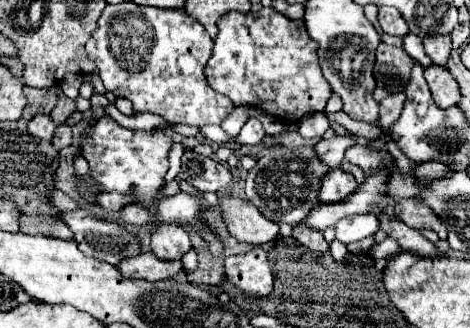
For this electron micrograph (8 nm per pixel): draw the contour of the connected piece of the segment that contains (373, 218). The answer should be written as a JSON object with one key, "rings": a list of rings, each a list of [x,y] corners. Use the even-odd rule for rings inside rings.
{"rings":[[[357,215],[357,217],[345,217],[335,225],[337,239],[345,245],[361,241],[365,237],[371,237],[379,231],[379,219],[377,215]]]}

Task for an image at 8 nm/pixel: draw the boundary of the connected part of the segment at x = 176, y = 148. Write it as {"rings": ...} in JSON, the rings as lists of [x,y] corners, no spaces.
{"rings":[[[175,143],[175,145],[171,147],[171,151],[169,151],[169,171],[167,171],[167,175],[165,175],[167,181],[171,181],[171,179],[177,177],[177,173],[179,173],[179,161],[181,161],[183,151],[185,151],[185,149],[183,149],[181,143]]]}

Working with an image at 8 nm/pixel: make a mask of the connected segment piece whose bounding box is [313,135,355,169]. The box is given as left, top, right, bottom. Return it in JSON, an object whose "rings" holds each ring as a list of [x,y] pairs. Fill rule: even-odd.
{"rings":[[[333,137],[333,139],[323,139],[319,141],[313,151],[317,153],[319,161],[325,165],[325,167],[339,167],[339,163],[343,161],[343,153],[349,145],[355,145],[355,141],[351,137]]]}

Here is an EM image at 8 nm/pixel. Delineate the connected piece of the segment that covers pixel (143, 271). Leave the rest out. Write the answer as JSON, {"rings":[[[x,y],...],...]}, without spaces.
{"rings":[[[143,253],[137,257],[121,259],[117,269],[125,279],[157,281],[157,279],[173,277],[183,267],[181,267],[181,261],[159,261],[153,253]]]}

